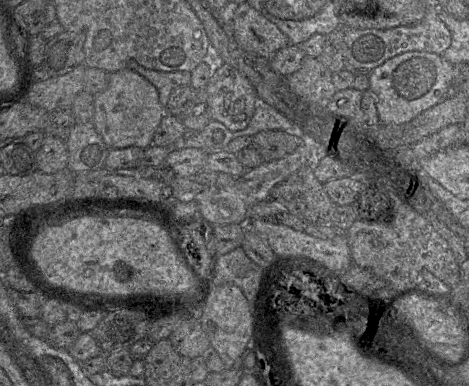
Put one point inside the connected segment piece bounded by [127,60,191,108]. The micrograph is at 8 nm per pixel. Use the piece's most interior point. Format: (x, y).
(165, 82)

